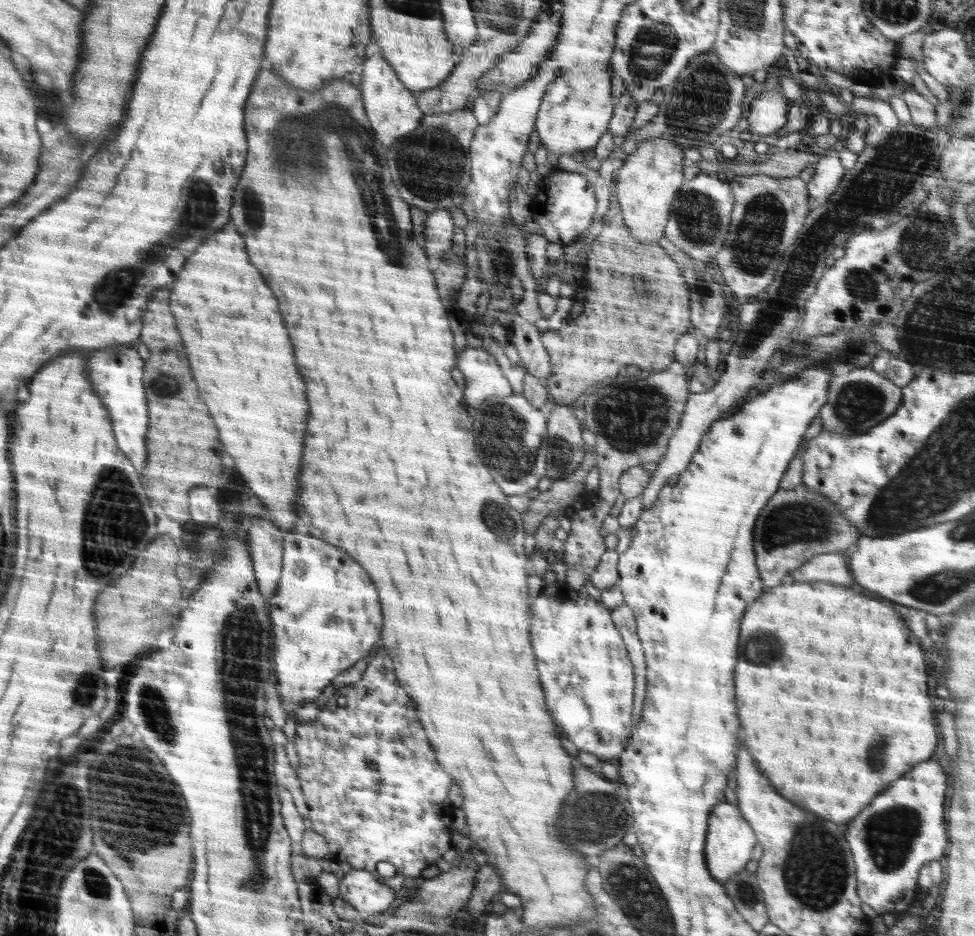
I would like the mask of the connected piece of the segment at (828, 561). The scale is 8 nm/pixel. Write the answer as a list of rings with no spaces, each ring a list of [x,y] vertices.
[[[820,554],[793,570],[782,583],[831,582],[851,587],[854,582],[848,568],[848,559],[844,554]]]

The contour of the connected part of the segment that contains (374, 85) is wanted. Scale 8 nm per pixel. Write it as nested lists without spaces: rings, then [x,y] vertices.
[[[380,51],[366,58],[362,78],[362,98],[365,99],[366,114],[370,114],[370,122],[374,122],[375,134],[385,148],[398,144],[403,137],[419,128],[424,119],[424,112],[416,106],[412,92],[404,86],[394,69],[390,67]]]

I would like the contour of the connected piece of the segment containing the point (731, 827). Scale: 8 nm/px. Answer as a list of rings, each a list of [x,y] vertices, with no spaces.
[[[721,802],[713,811],[714,816],[710,819],[710,842],[705,842],[705,858],[710,858],[709,873],[724,886],[731,876],[738,874],[745,866],[750,866],[750,862],[754,862],[754,846],[758,846],[758,839],[753,827],[742,818],[739,807]]]

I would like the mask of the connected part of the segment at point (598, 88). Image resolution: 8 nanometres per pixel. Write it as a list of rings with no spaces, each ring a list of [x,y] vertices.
[[[570,69],[556,74],[556,79],[548,86],[535,122],[538,138],[547,152],[560,157],[595,148],[600,136],[608,130],[608,120],[615,109],[610,82],[612,76],[608,72],[593,74],[586,73],[586,69]]]

